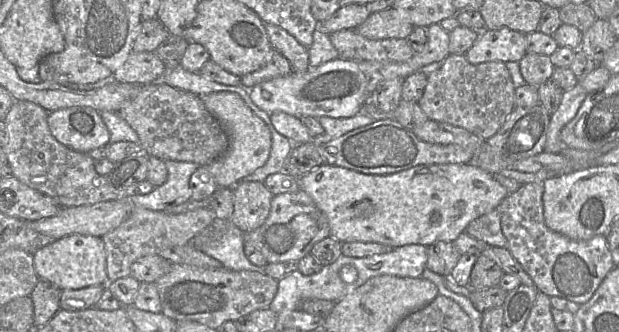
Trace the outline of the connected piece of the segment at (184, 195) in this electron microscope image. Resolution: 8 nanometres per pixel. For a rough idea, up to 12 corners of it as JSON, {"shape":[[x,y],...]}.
{"shape":[[164,161],[167,181],[135,205],[169,211],[192,199],[190,178],[199,165]]}

